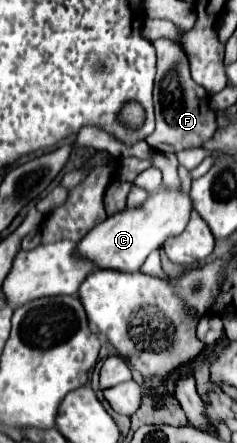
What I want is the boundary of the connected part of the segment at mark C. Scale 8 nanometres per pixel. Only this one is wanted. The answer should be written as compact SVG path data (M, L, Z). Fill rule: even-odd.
M160 188L148 196L144 206L140 208L126 208L118 212L98 226L94 226L78 244L76 244L76 258L92 262L98 270L118 270L118 272L138 272L146 260L146 256L164 244L168 236L180 234L190 218L192 198L178 192Z

